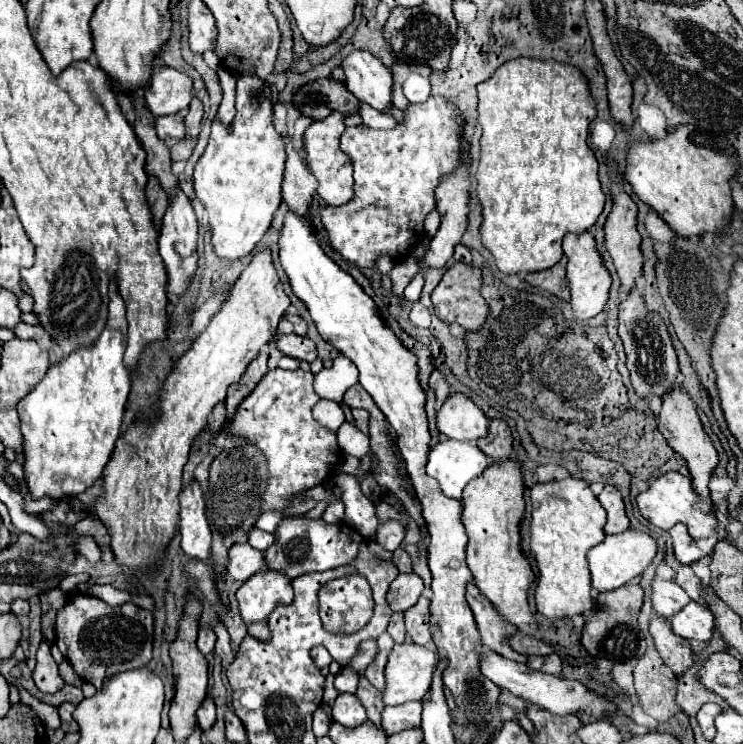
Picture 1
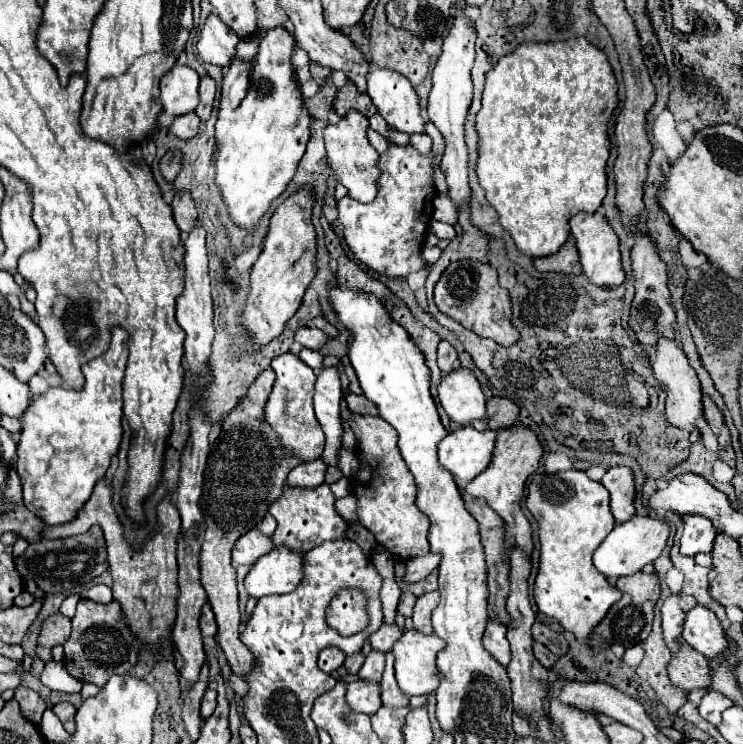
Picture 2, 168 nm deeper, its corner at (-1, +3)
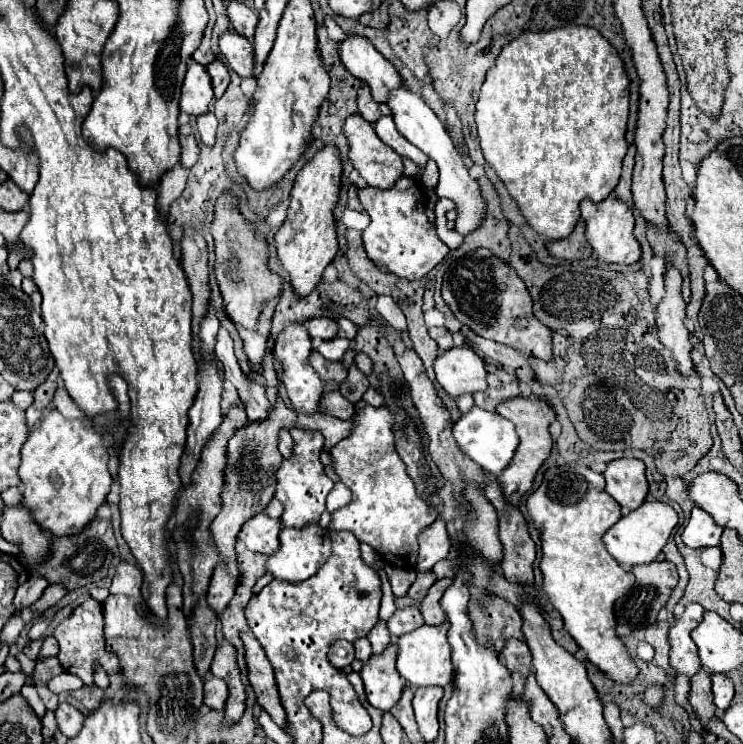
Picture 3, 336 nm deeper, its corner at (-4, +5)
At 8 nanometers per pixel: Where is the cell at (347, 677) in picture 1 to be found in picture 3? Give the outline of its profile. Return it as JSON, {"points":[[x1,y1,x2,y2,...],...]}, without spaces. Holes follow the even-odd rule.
{"points":[[366,638,356,640,354,646,356,646,356,658,358,658,360,662,366,662,366,660,372,656,372,648,370,648,370,642,368,642]]}

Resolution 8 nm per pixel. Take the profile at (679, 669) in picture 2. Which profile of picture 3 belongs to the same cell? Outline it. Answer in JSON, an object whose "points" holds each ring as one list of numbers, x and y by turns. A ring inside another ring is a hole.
{"points":[[700,668,690,678,690,706,696,710,700,718,712,718,714,706,712,706,712,674,706,668]]}

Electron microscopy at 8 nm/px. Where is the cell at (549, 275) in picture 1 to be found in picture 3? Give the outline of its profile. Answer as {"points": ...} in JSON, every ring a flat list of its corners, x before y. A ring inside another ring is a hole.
{"points":[[580,220,574,228,574,232,564,240,546,240,546,248,550,256,564,258,564,260,586,260,592,254,590,244,584,238,584,222]]}

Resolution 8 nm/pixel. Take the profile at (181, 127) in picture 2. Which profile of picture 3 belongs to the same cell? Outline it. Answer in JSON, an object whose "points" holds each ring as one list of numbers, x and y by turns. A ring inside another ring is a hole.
{"points":[[206,112,206,114,200,114,196,118,196,130,200,134,200,140,206,144,206,146,212,146,214,144,214,138,216,138,216,126,218,126,218,120,214,114]]}

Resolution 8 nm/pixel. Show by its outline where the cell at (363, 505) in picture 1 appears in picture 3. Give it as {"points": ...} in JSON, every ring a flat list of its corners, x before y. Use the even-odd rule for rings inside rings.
{"points":[[336,482,332,492,326,498,326,508,328,508,328,512,336,512,336,510,344,508,346,504,350,504,350,500,352,500,350,490,342,482]]}

